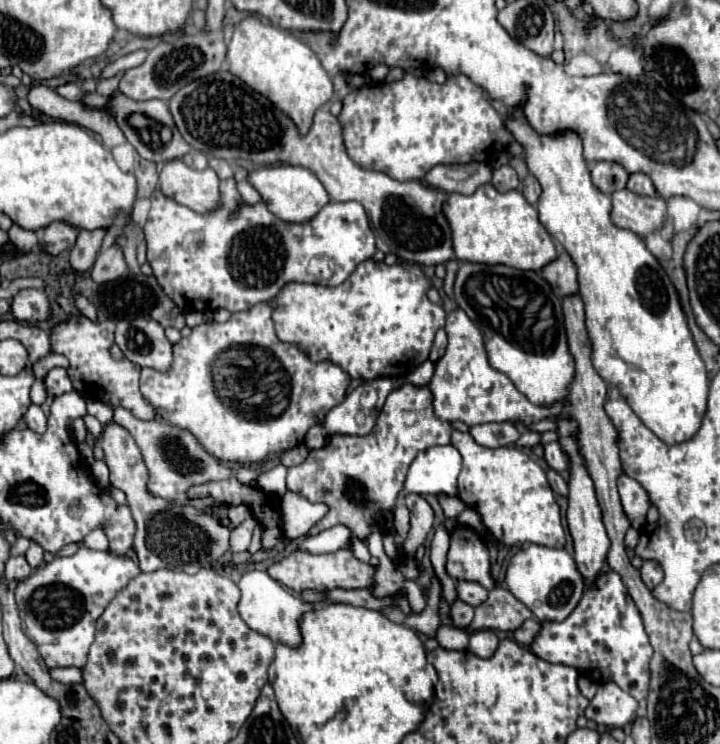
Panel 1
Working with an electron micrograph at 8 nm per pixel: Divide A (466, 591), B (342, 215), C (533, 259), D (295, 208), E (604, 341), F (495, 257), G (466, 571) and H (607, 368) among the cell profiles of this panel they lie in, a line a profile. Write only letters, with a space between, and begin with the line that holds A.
A
B
C F
D
E H
G

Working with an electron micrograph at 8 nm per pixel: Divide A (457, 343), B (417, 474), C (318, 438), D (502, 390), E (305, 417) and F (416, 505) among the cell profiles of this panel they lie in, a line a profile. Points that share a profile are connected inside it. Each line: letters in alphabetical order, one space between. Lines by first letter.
A D
B
C
E
F

